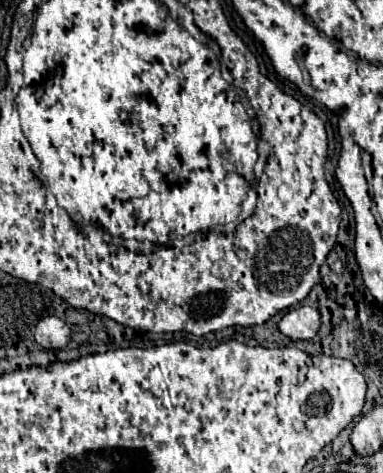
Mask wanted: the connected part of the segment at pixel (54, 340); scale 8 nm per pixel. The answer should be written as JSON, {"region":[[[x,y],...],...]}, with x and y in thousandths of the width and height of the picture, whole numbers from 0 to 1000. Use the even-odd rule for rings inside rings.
{"region":[[[115,668],[94,687],[94,725],[115,738],[167,738],[185,717],[185,693],[146,668]]]}

